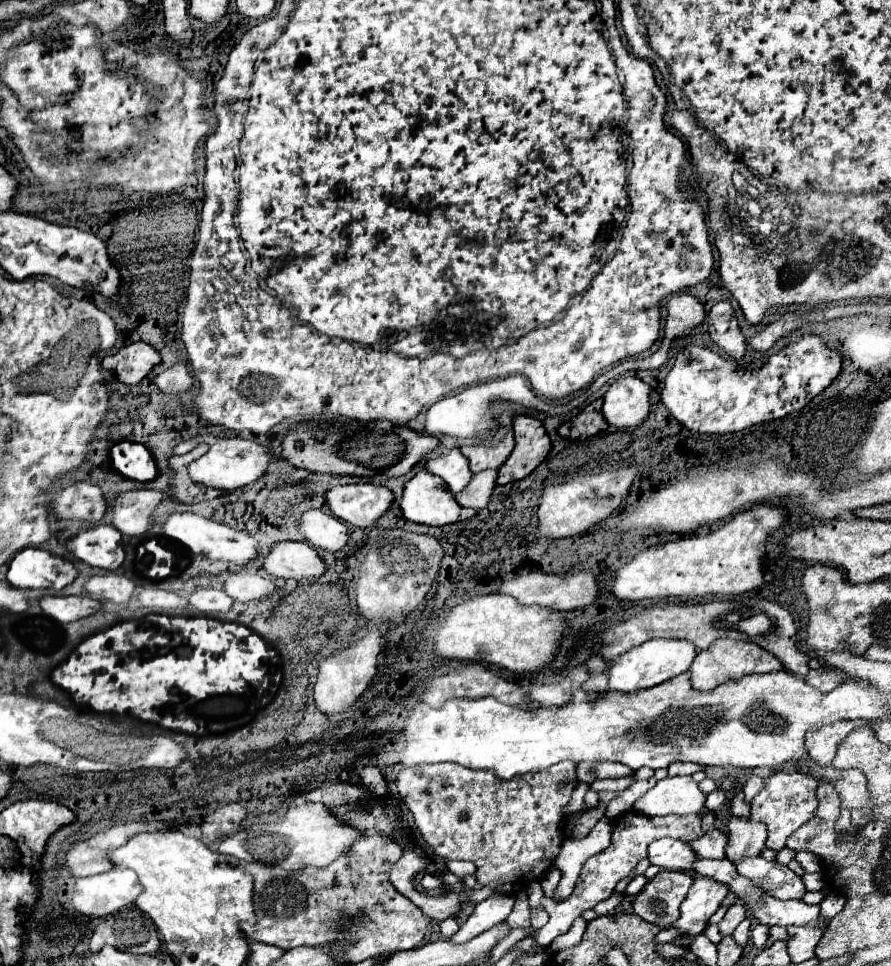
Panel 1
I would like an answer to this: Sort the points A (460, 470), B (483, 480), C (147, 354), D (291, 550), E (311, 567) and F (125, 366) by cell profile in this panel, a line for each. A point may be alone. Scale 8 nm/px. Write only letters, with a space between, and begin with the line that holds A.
A
B
C F
D E

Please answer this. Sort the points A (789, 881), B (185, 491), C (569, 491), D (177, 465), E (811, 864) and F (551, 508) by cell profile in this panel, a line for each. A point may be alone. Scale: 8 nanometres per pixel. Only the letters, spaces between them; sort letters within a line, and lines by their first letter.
A
B D
C F
E

